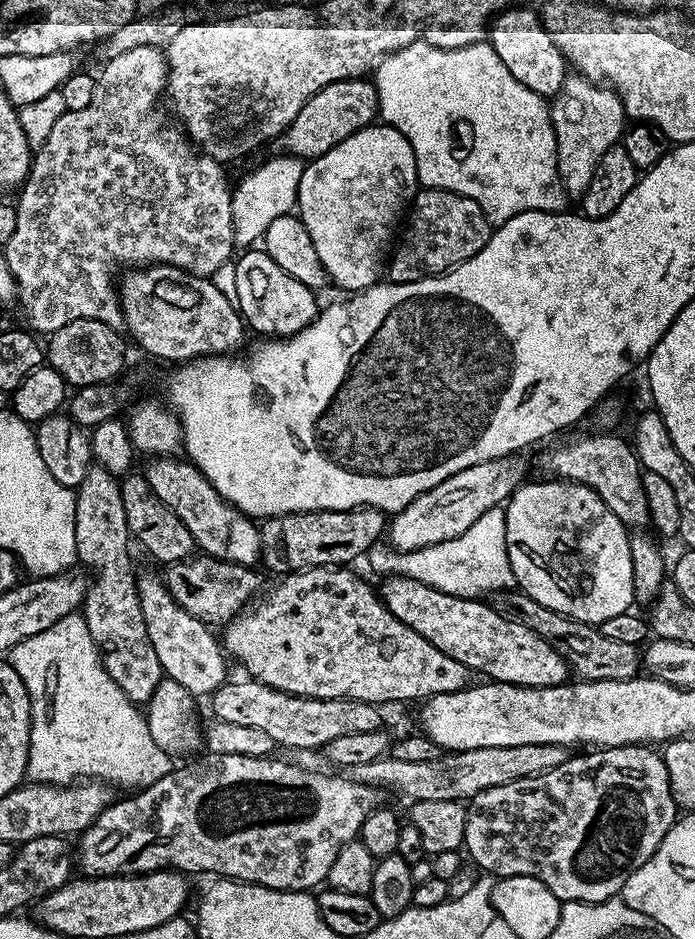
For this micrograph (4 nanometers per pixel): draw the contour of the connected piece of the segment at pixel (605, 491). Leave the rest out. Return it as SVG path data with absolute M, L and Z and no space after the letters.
M604 430L600 436L580 436L577 440L568 440L561 448L552 448L540 460L540 468L545 477L558 480L569 480L572 484L581 484L598 494L602 502L612 511L616 517L624 523L629 530L644 530L649 527L648 506L646 504L646 490L642 486L642 469L640 459L636 457L636 449L628 444L620 436L612 436L611 431Z

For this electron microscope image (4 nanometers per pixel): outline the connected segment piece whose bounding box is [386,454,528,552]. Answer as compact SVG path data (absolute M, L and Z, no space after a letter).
M513 454L478 462L474 466L466 466L466 470L458 470L458 474L446 478L446 482L438 482L438 486L426 490L426 494L414 498L410 506L391 517L386 528L387 543L395 551L413 552L466 534L466 530L470 530L486 510L501 507L525 483L528 464L522 457Z

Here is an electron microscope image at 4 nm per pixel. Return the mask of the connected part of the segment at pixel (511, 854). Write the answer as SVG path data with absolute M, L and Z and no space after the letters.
M642 744L621 748L588 750L585 756L573 755L562 766L537 776L527 776L506 786L482 790L467 805L464 848L484 874L493 877L529 876L550 886L550 894L562 902L578 900L587 904L611 900L624 888L626 878L658 850L662 838L678 819L678 809L659 751Z

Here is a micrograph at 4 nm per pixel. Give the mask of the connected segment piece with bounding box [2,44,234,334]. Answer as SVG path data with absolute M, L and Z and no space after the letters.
M155 44L134 46L134 50L121 54L119 58L105 61L101 68L104 69L96 76L96 89L90 106L86 106L86 110L64 112L58 118L53 130L50 131L45 144L35 149L32 167L28 169L28 178L24 181L22 191L19 193L21 194L20 200L15 201L18 227L14 229L12 237L2 246L2 251L6 254L6 262L10 262L10 270L16 279L19 303L21 305L24 303L24 308L28 311L29 325L27 324L27 327L37 333L51 334L75 320L97 320L106 322L106 326L111 328L123 329L125 322L124 312L120 309L120 293L114 280L112 284L112 275L115 274L116 268L139 270L153 264L173 264L192 276L212 278L217 275L215 272L228 259L229 261L233 259L232 188L227 178L224 177L225 165L197 150L183 131L167 132L160 125L159 118L156 117L156 103L159 102L160 96L162 100L168 86L167 55Z

